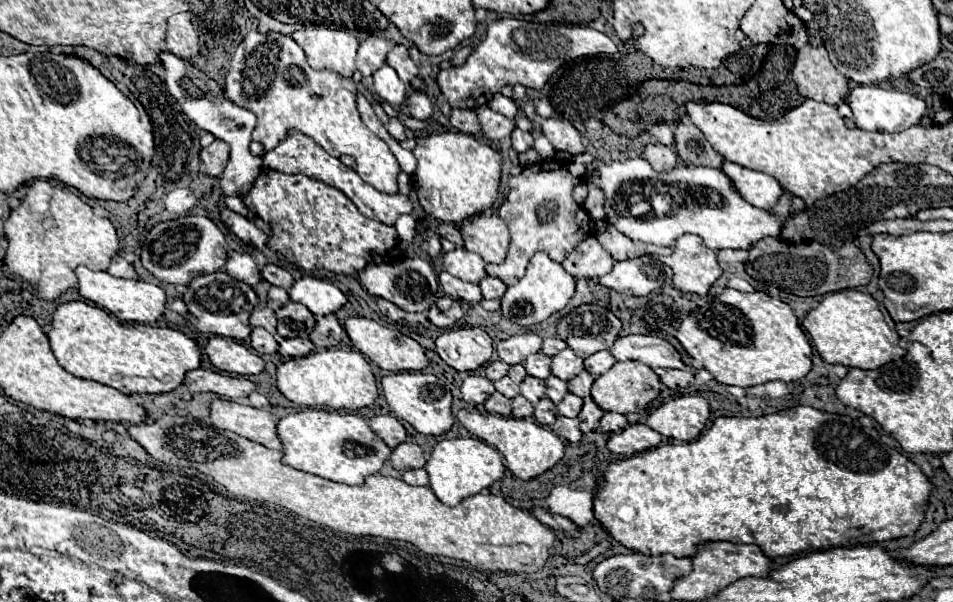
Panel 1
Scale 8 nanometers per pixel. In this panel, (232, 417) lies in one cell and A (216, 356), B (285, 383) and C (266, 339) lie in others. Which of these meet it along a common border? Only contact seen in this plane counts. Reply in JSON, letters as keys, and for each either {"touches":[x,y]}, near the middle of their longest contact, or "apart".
{"A":"apart","B":"apart","C":"apart"}

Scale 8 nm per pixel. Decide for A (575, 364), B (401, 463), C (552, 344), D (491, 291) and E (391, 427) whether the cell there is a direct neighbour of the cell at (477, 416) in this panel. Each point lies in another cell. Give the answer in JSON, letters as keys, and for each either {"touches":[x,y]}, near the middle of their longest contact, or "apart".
{"A":"apart","B":"apart","C":"apart","D":"apart","E":"apart"}

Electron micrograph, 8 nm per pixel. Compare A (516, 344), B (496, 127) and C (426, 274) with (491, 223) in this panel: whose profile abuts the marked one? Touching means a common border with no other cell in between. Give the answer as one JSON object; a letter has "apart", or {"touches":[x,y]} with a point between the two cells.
{"A":"apart","B":"apart","C":"apart"}

